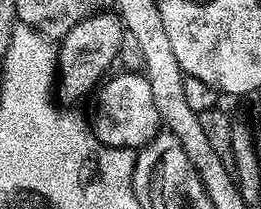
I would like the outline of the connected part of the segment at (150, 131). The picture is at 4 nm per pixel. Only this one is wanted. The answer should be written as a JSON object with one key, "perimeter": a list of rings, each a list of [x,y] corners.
{"perimeter":[[[141,72],[115,75],[109,76],[97,90],[92,128],[107,147],[137,150],[159,134],[162,125],[160,114],[154,103],[150,83]]]}

